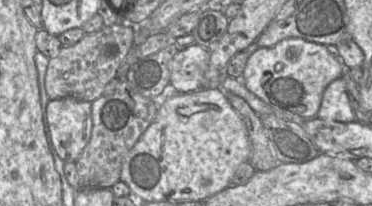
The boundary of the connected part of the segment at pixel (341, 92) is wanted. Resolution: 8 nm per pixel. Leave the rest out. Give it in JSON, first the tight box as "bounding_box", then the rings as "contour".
{"bounding_box":[317,77,356,123],"contour":[[[342,77],[332,81],[325,89],[317,117],[342,123],[356,120]]]}

